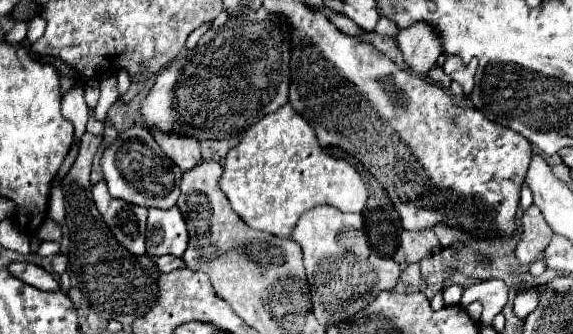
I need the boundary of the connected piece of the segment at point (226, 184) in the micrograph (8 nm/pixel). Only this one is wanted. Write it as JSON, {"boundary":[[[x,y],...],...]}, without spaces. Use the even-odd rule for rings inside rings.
{"boundary":[[[289,103],[279,107],[275,113],[265,115],[243,133],[239,145],[235,145],[227,153],[219,183],[221,189],[227,193],[231,207],[239,213],[239,217],[243,217],[249,227],[267,231],[277,237],[291,237],[299,217],[317,205],[333,205],[341,211],[355,213],[363,211],[367,201],[367,187],[355,167],[351,167],[347,161],[325,155],[323,149],[317,145],[315,133],[309,123]]]}

